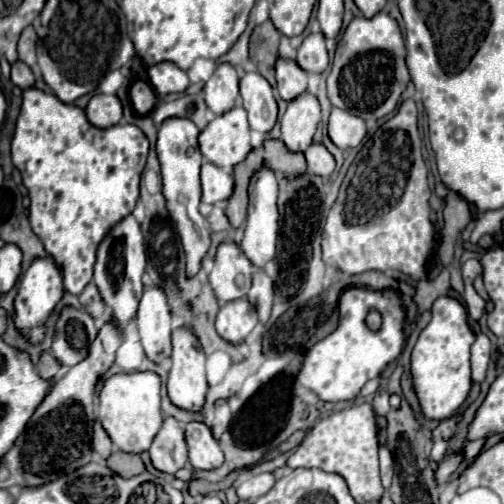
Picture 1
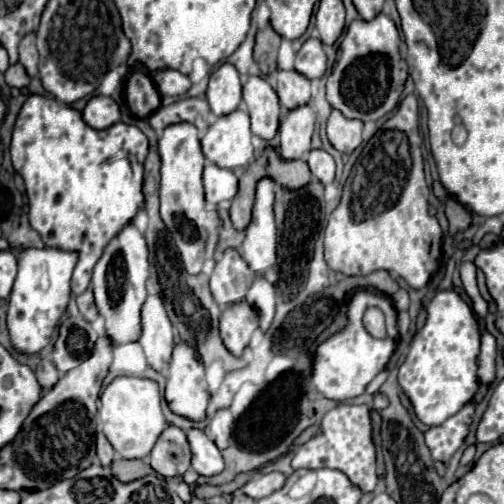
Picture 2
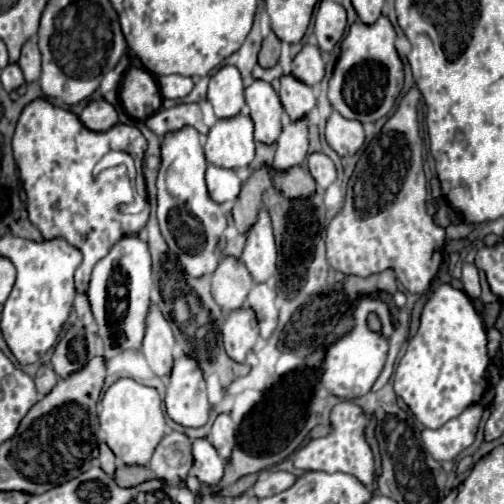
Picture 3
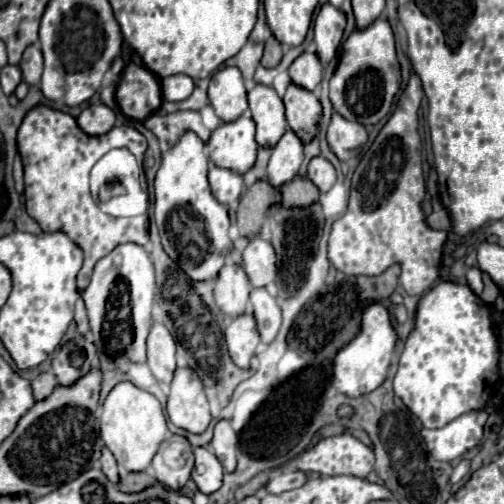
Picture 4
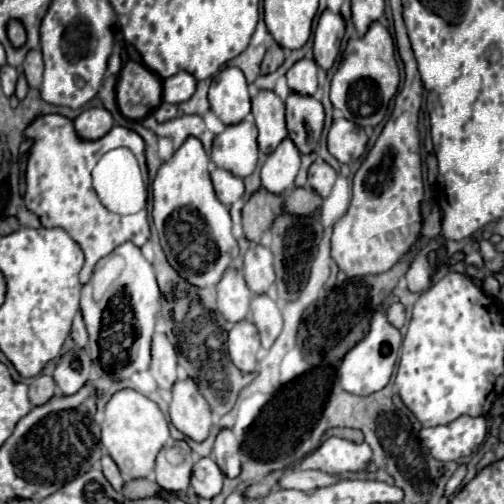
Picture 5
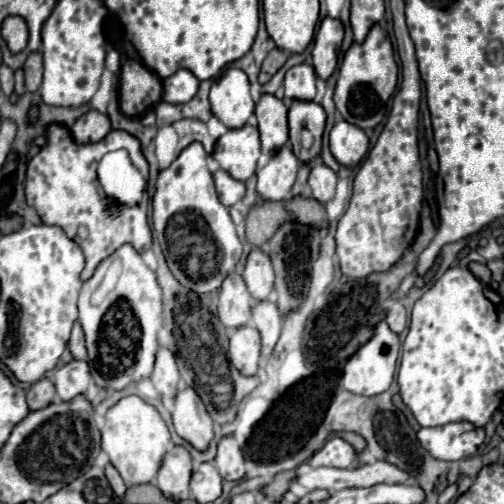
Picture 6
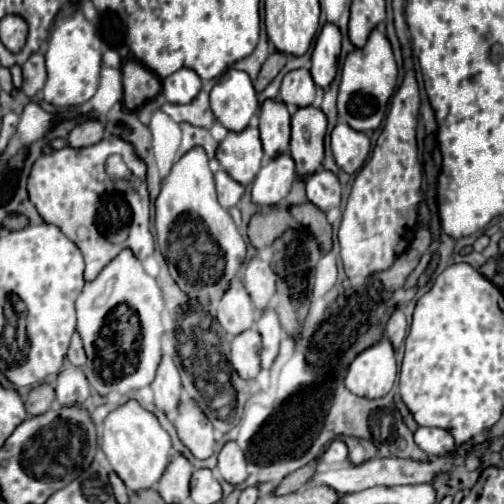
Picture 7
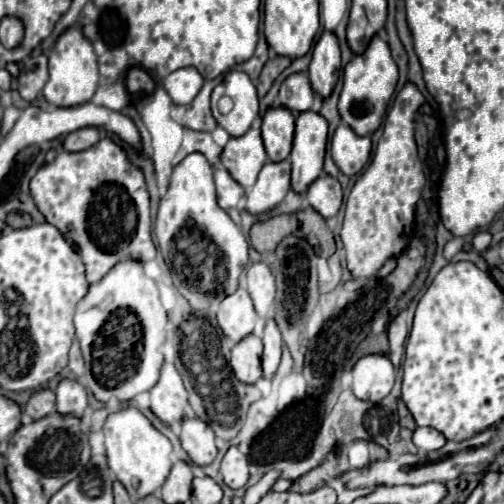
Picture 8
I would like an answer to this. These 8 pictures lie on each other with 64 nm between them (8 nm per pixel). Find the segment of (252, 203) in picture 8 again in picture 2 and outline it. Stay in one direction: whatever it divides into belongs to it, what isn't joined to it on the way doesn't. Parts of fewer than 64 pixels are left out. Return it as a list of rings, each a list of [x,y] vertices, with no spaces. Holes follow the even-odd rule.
[[[310,104],[288,110],[280,122],[280,154],[284,160],[304,160],[310,150],[310,138],[314,134],[316,112]]]

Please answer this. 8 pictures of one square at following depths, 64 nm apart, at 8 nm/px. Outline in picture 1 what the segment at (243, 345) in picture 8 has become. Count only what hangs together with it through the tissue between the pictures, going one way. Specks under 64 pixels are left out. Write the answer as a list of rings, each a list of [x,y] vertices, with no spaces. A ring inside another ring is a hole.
[[[246,298],[224,302],[216,316],[218,334],[232,344],[242,342],[256,324],[258,324],[256,308],[252,308],[252,304]]]

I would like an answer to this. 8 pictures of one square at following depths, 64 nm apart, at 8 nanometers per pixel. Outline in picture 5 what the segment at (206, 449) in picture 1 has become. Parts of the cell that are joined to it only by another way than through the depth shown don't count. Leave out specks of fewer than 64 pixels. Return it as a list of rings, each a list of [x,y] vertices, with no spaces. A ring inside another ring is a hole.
[[[212,456],[198,458],[192,472],[192,488],[200,498],[214,498],[222,490],[224,474]]]

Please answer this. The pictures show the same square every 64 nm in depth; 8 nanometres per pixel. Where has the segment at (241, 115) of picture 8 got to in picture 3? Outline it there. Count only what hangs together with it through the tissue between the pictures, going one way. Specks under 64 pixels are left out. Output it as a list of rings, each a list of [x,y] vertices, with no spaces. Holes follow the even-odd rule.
[[[222,66],[216,74],[212,74],[208,84],[208,100],[214,106],[214,114],[218,118],[236,116],[242,110],[244,102],[244,86],[240,72],[234,66]]]

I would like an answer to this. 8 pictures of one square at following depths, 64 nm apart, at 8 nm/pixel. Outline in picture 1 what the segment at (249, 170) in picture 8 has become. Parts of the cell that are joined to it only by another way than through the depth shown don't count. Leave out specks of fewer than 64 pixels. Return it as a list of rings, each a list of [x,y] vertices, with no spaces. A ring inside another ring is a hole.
[[[238,104],[232,110],[216,116],[198,136],[202,156],[214,166],[230,170],[240,164],[252,150],[250,128],[244,108]]]

